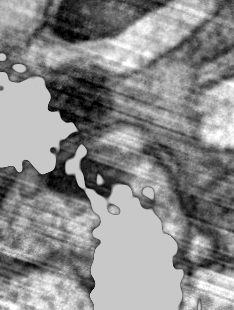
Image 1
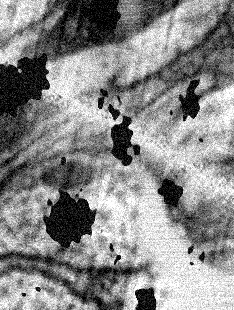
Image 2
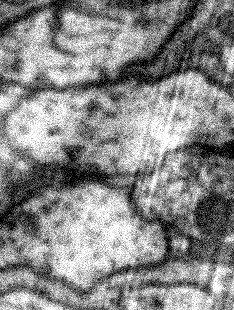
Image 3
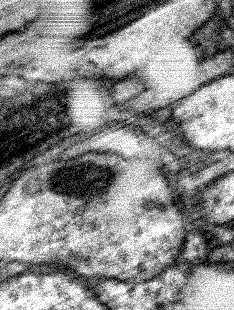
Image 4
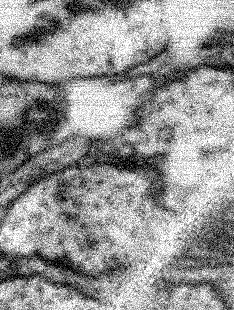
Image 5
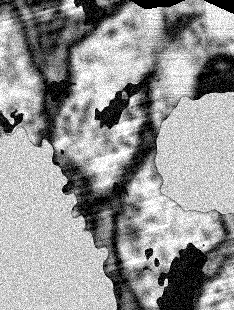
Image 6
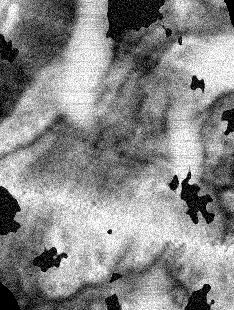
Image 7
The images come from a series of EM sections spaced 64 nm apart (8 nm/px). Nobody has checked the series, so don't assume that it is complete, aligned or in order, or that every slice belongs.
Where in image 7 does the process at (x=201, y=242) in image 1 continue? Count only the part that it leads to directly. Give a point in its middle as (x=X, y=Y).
(x=232, y=200)

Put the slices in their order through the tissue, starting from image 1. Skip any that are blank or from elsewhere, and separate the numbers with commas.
1, 4, 2, 7, 5, 6, 3

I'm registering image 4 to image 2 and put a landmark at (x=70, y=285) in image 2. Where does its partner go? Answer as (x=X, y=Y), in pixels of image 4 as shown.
(x=81, y=292)

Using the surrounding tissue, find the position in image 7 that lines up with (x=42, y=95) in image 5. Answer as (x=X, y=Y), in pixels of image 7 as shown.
(x=32, y=158)

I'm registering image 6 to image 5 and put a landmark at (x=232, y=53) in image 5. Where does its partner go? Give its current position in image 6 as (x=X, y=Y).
(x=75, y=16)

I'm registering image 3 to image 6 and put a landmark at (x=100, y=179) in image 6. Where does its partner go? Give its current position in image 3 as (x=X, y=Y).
(x=87, y=150)

